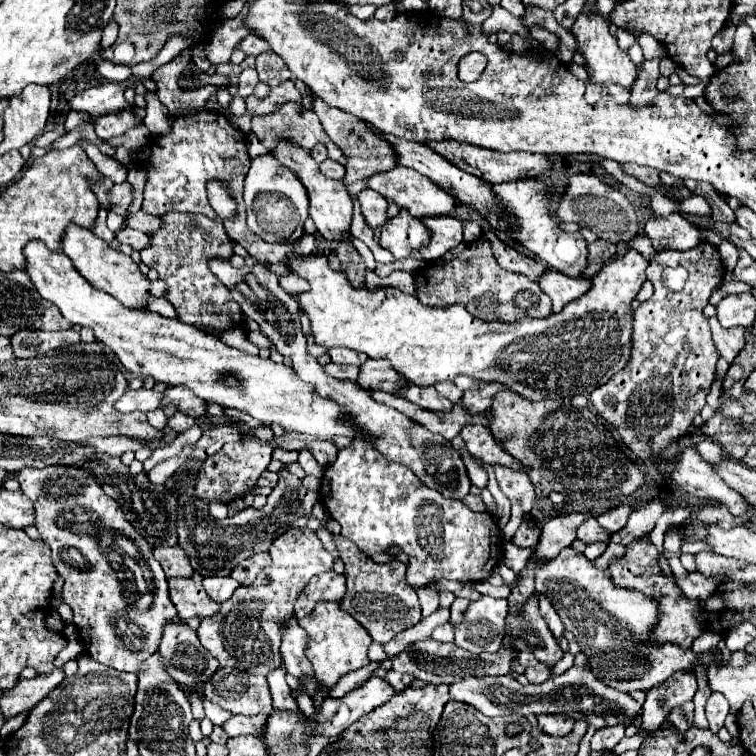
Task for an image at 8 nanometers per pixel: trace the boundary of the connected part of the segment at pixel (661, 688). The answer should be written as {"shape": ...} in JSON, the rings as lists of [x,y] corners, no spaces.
{"shape":[[[692,673],[670,675],[666,683],[658,683],[656,687],[652,687],[646,693],[642,725],[636,731],[636,735],[646,733],[646,729],[650,729],[650,733],[658,731],[662,721],[668,717],[670,709],[692,701],[694,693],[696,693],[696,677]]]}

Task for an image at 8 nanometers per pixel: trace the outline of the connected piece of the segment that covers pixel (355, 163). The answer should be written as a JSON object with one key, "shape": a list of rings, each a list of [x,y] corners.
{"shape":[[[314,97],[314,111],[316,115],[320,117],[322,125],[324,125],[324,131],[328,133],[328,137],[338,145],[338,149],[348,157],[346,161],[346,175],[342,179],[342,183],[350,185],[352,181],[358,181],[358,179],[366,179],[374,173],[384,173],[384,171],[390,171],[394,169],[398,163],[396,163],[396,155],[394,155],[394,149],[384,141],[380,139],[378,135],[374,135],[372,131],[368,131],[368,127],[356,119],[354,115],[346,113],[346,111],[340,111],[340,109],[332,109],[328,107],[322,99]]]}

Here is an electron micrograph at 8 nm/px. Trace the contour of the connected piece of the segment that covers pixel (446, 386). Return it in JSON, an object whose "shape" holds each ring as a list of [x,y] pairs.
{"shape":[[[451,381],[438,383],[435,385],[435,388],[440,395],[453,404],[455,404],[456,401],[460,401],[460,397],[462,397],[462,391],[458,391],[458,389],[454,387],[454,383]]]}

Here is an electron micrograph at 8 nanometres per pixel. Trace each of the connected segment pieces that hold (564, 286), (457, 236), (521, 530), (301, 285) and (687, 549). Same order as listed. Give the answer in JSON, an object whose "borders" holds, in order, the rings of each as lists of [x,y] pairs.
{"borders":[[[[546,269],[542,277],[538,279],[540,289],[552,299],[552,311],[558,313],[566,303],[572,299],[584,295],[590,289],[590,281],[586,277],[582,279],[570,279],[568,275],[562,275],[554,269]]],[[[450,215],[434,217],[434,219],[422,219],[426,223],[426,229],[430,231],[430,243],[422,247],[422,259],[434,261],[440,259],[446,251],[458,247],[462,241],[462,221]]],[[[522,523],[516,531],[516,535],[512,537],[512,543],[518,547],[534,547],[538,543],[540,531],[538,529],[530,529],[526,523]]],[[[286,275],[286,277],[280,277],[280,287],[288,293],[288,295],[292,295],[292,297],[296,297],[296,295],[300,295],[302,291],[308,291],[310,289],[310,285],[306,283],[306,279],[302,279],[300,275]]],[[[682,541],[682,553],[700,553],[700,551],[708,551],[710,545],[704,541]]]]}

